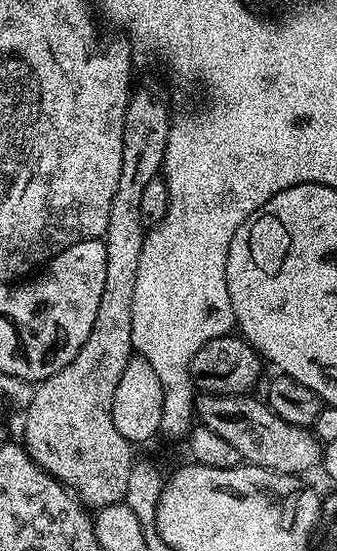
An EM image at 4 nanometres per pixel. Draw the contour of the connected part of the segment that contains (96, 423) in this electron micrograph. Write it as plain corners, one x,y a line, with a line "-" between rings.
145,83
134,90
129,97
125,124
123,125
123,165
119,165
119,185
115,185
115,197
111,197
111,217
107,217
107,229
103,242
107,249
107,277
103,277
103,297
99,297
99,309
95,313
95,325
87,333
87,341
71,357
71,365
63,365
59,373
42,379
32,388
29,408
25,411
25,439
23,446
39,466
51,477
55,477
86,508
100,509
120,503
127,493
127,481
135,462
134,444
125,440
115,429
112,420
112,401
115,389
126,368
130,356
134,354
131,341
131,305
135,302
135,281
139,274
139,253
143,253
143,241
147,230
139,213
143,192
152,179
162,174
165,166
165,150
169,136
171,110
165,100
165,91
157,83

